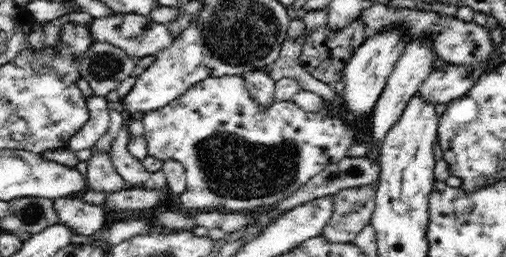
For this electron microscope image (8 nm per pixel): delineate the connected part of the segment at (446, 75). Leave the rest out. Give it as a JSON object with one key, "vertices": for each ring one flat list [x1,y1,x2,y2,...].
{"vertices":[[446,63,422,82,417,94,425,103,450,103,464,97,475,84,472,67]]}

